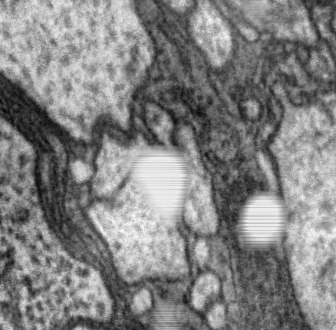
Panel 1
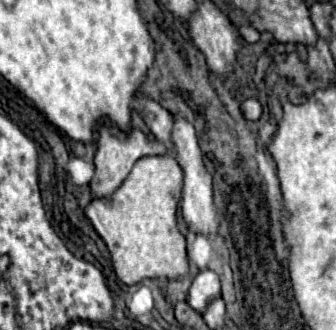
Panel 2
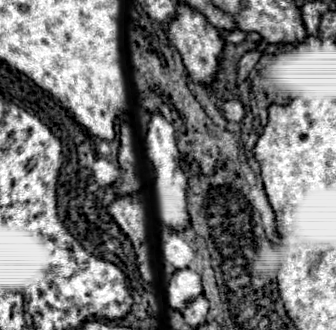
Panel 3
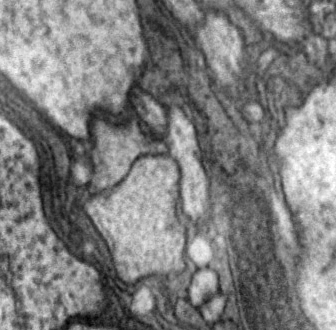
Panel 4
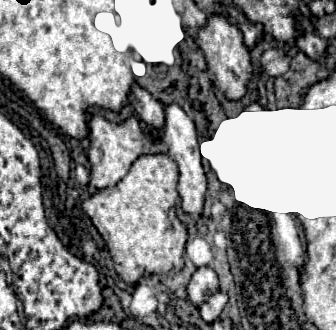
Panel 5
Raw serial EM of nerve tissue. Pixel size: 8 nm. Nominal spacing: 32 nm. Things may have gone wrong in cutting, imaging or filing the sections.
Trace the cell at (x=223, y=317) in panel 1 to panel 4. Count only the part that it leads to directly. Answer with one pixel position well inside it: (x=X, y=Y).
(x=212, y=311)

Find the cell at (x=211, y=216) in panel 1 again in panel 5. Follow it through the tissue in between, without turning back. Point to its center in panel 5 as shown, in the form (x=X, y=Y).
(x=179, y=132)

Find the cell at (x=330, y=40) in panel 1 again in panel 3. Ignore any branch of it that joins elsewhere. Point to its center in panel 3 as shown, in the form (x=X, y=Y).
(x=312, y=11)

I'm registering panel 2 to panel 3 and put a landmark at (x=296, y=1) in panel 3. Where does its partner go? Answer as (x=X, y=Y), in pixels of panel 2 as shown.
(x=304, y=1)

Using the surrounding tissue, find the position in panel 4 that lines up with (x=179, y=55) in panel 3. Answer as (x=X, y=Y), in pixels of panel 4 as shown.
(x=202, y=54)

